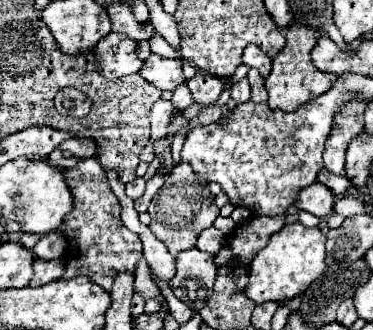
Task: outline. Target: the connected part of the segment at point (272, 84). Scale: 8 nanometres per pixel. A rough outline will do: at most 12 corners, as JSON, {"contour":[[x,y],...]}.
{"contour":[[287,28],[265,78],[269,110],[293,112],[325,94],[331,76],[311,62],[317,36]]}

